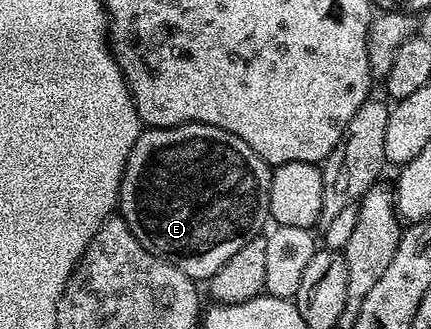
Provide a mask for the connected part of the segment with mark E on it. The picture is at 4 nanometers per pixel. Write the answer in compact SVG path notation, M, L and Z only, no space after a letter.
M189 123L172 128L147 128L140 131L133 150L129 150L129 162L125 162L125 174L119 187L117 212L145 250L177 266L189 279L207 282L245 242L268 227L271 173L266 162L249 150L237 134L229 134L229 130Z

